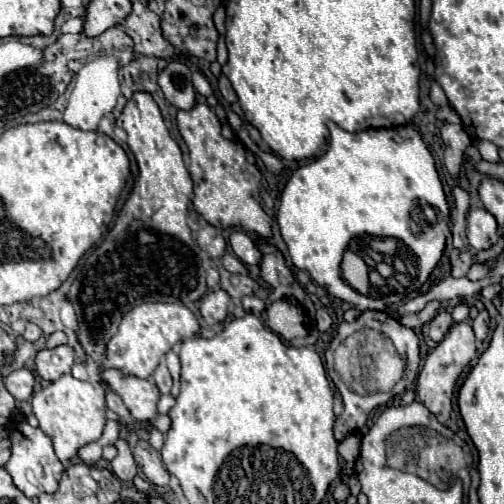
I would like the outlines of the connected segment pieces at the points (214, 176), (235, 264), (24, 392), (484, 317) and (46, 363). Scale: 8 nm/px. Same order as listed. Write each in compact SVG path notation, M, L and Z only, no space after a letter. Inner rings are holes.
M196 104L192 110L180 110L178 130L188 146L190 176L194 182L194 210L218 230L240 228L260 240L272 240L272 220L260 204L260 170L246 160L240 140L224 140L220 122L208 104Z
M224 254L224 256L222 256L222 266L224 266L228 272L246 274L246 266L244 266L234 254Z
M18 368L12 370L4 378L6 390L16 398L16 400L30 400L32 398L32 388L34 388L34 374L28 368Z
M484 310L484 312L480 312L476 320L472 320L474 336L476 336L476 340L478 340L478 342L486 340L486 334L488 334L488 324L490 324L490 316L488 316L488 312L486 312L486 310Z
M58 346L54 350L42 350L36 356L36 370L44 380L56 380L68 374L74 366L74 350L70 346Z

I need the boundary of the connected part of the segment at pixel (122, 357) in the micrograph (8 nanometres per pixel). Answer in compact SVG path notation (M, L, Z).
M146 302L134 306L120 322L118 332L110 338L106 346L106 362L104 368L118 368L126 376L150 378L156 370L160 358L172 350L178 342L186 338L194 338L200 332L198 318L182 304L162 304L162 302Z

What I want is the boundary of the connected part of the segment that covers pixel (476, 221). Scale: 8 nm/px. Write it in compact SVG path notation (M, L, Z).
M474 208L466 218L466 236L468 244L476 250L488 250L498 242L498 224L496 218L482 208Z

